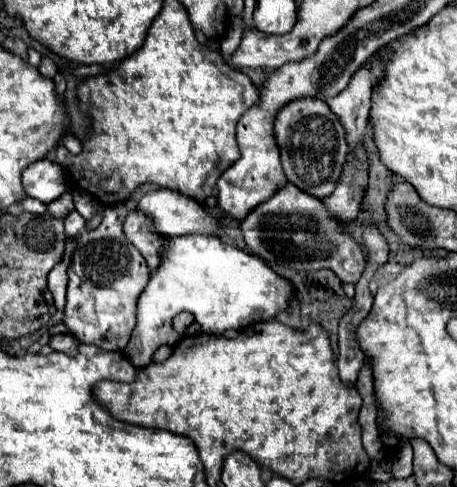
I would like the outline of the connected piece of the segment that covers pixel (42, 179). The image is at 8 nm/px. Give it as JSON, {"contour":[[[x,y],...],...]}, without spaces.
{"contour":[[[42,159],[24,169],[22,185],[28,197],[34,197],[42,203],[52,203],[68,191],[68,177],[64,167],[50,159]]]}

